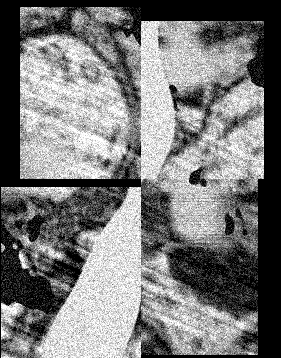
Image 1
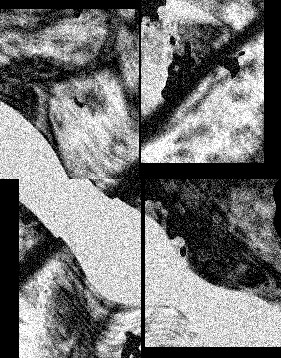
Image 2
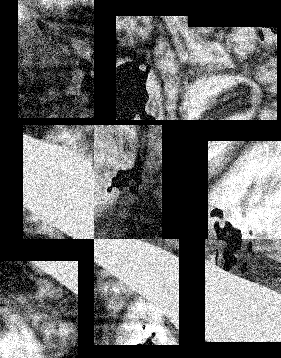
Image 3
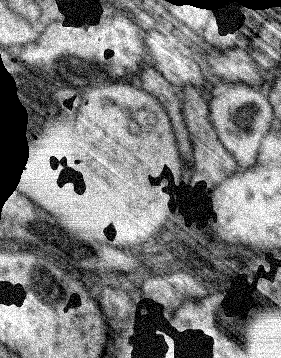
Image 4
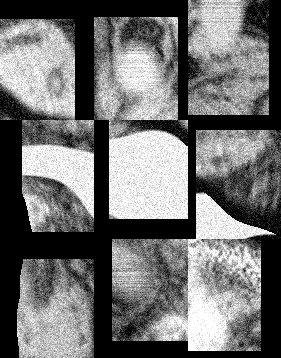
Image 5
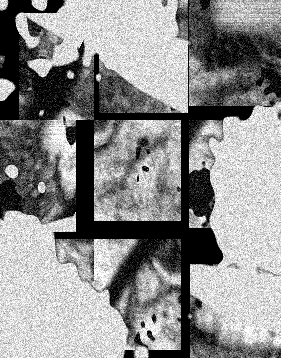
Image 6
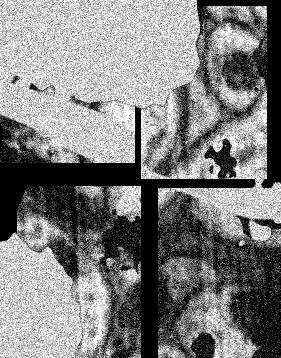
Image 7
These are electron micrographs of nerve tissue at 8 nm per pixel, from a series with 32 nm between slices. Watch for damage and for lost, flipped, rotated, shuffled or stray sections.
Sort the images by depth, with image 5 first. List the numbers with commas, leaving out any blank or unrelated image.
5, 2, 6, 7, 1, 3, 4

